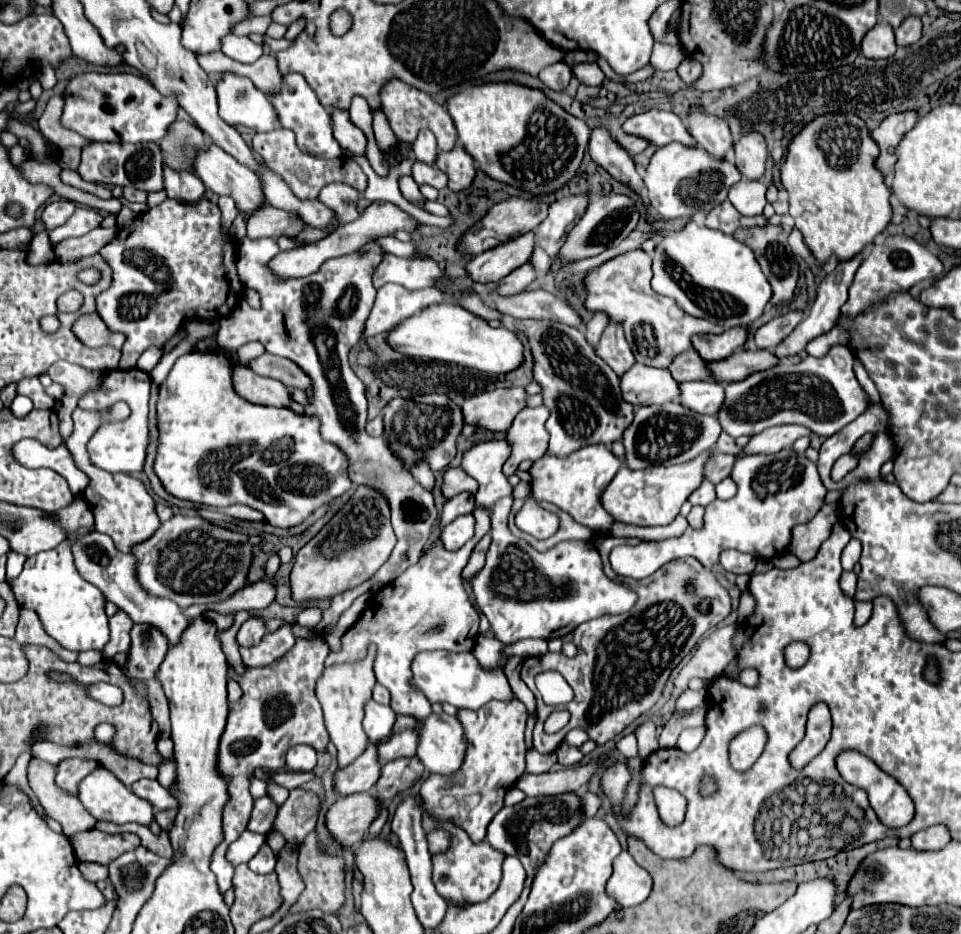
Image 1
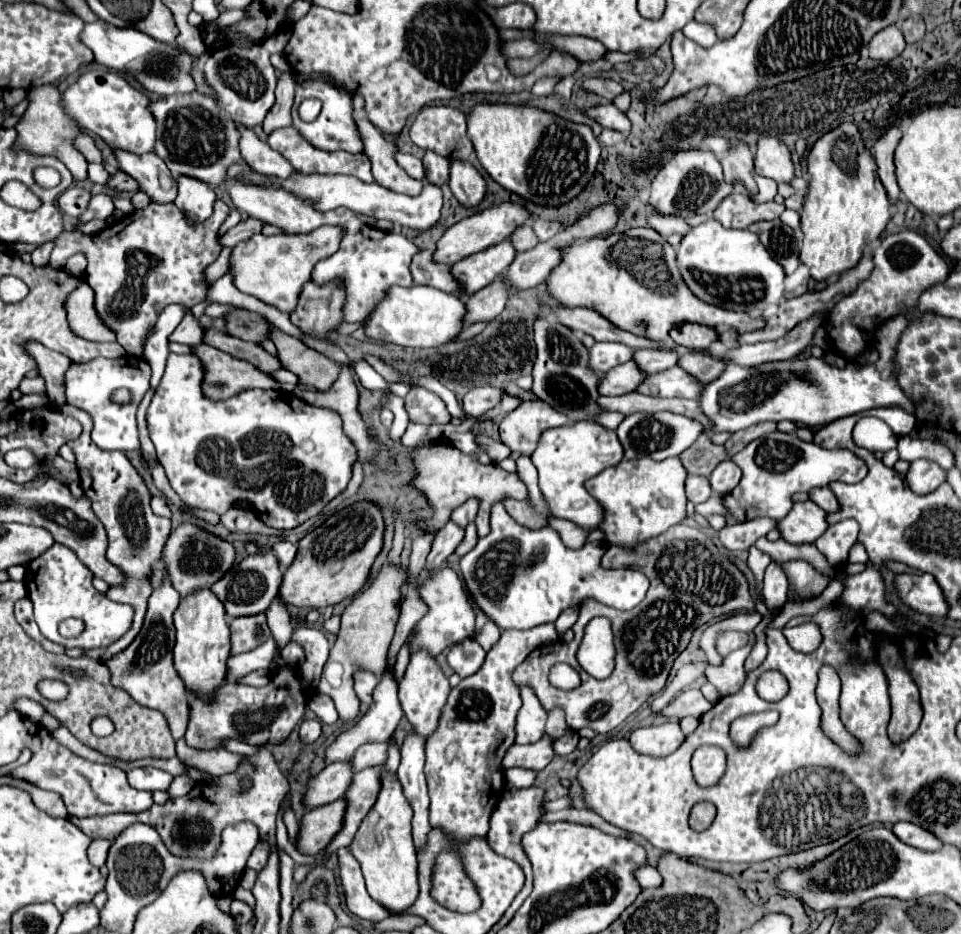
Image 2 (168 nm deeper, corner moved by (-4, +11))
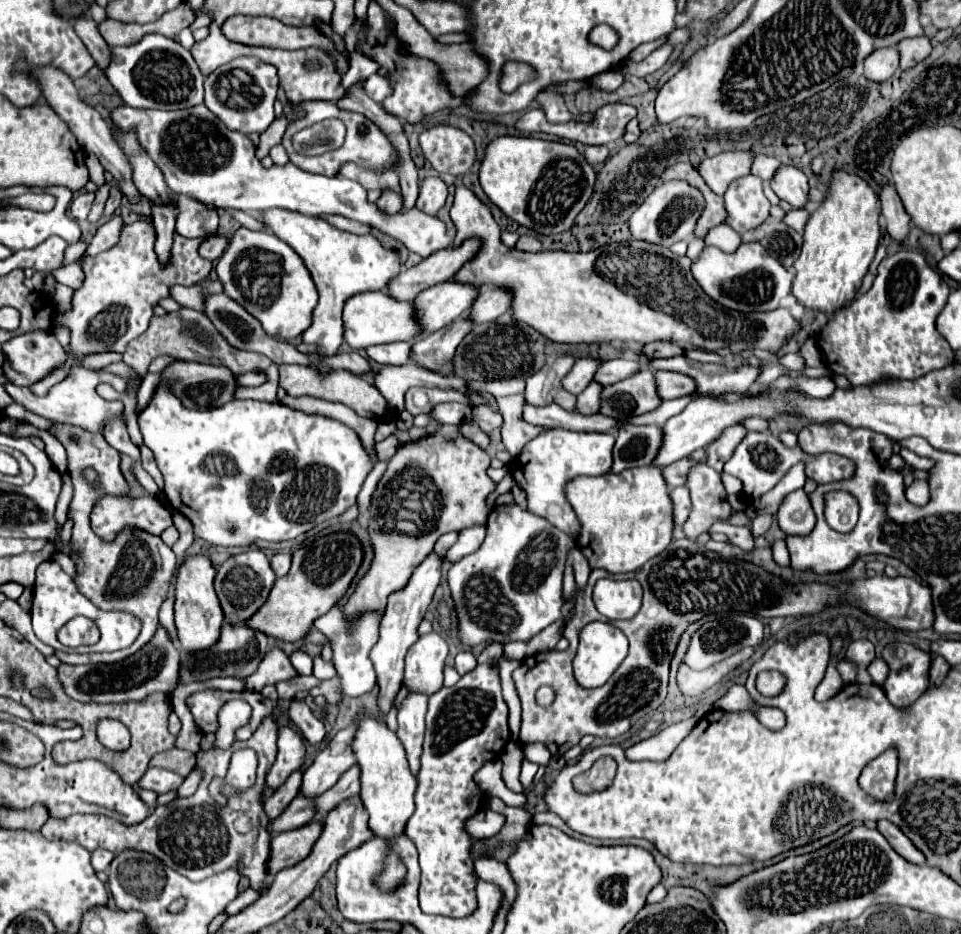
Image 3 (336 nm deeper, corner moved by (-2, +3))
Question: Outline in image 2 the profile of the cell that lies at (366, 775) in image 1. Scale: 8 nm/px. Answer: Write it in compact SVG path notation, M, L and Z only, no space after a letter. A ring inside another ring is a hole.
M334 762L326 766L318 776L312 778L306 792L306 804L310 808L322 806L328 802L334 802L342 794L348 792L350 784L354 780L354 768L352 762Z

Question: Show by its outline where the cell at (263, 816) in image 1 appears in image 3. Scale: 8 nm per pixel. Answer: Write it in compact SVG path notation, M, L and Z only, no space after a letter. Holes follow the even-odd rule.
M266 716L250 740L246 742L236 740L228 750L198 752L196 766L194 766L196 770L202 772L198 790L188 798L176 798L170 804L156 808L144 822L132 828L106 816L70 816L66 820L48 820L40 828L40 834L44 838L48 836L48 840L76 842L88 852L94 852L98 848L106 848L114 854L120 854L126 848L148 852L190 880L202 880L226 868L236 868L238 874L250 880L252 888L266 888L268 886L266 878L270 878L266 870L268 852L270 852L268 848L270 834L266 832L268 816L264 816L260 794L264 790L264 776L268 772L268 766L272 766L272 760L276 758L276 736L278 736L278 726L274 722L274 716ZM240 748L252 748L258 752L256 782L246 790L234 790L228 784L224 784L222 792L226 792L228 804L220 806L208 794L208 784L212 776L226 776L230 756L234 754L234 750Z

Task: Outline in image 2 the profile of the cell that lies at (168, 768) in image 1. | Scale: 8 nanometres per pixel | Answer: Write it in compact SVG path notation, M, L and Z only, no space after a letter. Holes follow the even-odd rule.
M180 774L180 776L174 776L174 780L172 780L172 784L170 784L170 790L168 790L168 794L172 796L172 798L176 798L176 796L184 796L184 794L188 794L192 788L194 788L194 780L190 780L190 776L186 776L186 774Z

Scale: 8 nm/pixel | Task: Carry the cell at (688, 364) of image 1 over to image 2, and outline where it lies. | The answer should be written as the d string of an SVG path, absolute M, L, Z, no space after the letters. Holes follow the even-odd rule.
M644 348L644 350L636 350L634 352L634 360L638 362L640 368L646 368L646 372L664 372L668 368L678 366L680 360L680 352L678 348Z

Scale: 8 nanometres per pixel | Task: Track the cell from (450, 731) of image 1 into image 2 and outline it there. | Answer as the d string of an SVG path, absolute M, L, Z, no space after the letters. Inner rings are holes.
M416 652L410 656L410 664L408 664L406 676L398 688L398 694L400 694L402 710L408 718L408 722L412 724L414 732L420 734L422 738L430 738L438 728L442 708L450 694L450 684L448 684L448 678L442 674L440 666L436 664L436 660L428 656L428 652Z

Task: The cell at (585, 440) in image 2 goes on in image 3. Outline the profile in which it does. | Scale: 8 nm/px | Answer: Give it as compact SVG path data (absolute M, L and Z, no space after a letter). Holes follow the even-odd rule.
M552 428L530 440L520 456L514 458L510 472L516 484L526 492L528 510L544 516L556 528L566 530L572 538L578 532L578 520L572 512L572 506L564 500L564 484L574 476L600 476L610 472L612 468L612 448L614 448L614 434L606 432L572 432L564 428Z

